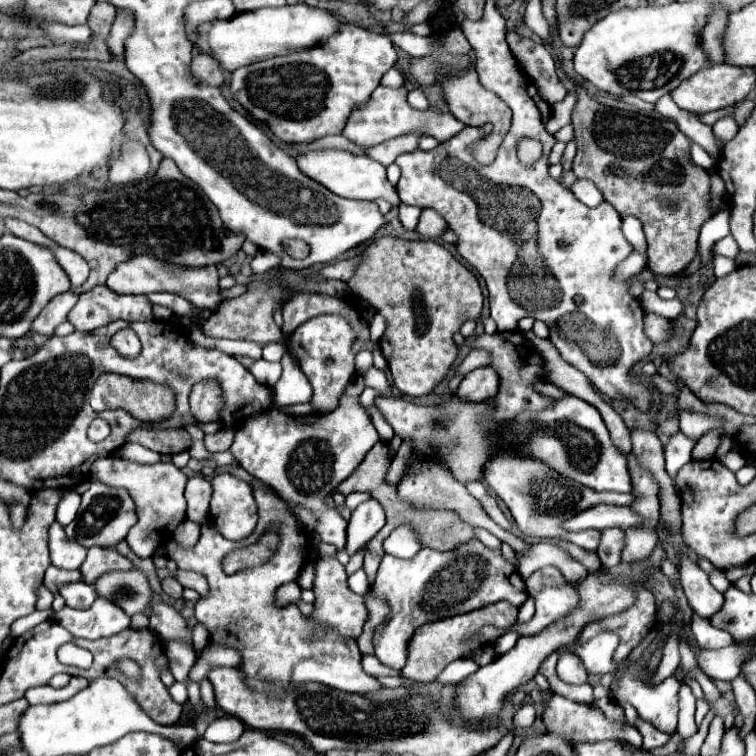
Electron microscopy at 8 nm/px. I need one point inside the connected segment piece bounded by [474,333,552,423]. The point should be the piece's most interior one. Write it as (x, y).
(517, 363)

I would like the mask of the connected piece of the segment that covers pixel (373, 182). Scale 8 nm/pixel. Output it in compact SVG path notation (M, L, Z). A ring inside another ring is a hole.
M312 151L298 157L298 165L304 175L310 175L314 181L322 183L326 189L344 199L362 199L376 201L386 199L392 207L398 207L402 201L396 187L386 179L386 167L366 155L354 155L350 151Z

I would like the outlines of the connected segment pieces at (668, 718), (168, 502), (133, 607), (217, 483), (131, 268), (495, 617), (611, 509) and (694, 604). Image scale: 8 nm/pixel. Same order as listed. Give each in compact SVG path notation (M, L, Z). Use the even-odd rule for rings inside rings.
M626 671L626 675L620 675L614 699L628 701L644 721L672 735L678 721L678 689L680 681L676 677L668 677L658 687L648 687Z
M106 457L98 459L92 467L92 479L102 479L102 483L112 487L124 487L130 491L136 511L138 511L138 523L134 529L130 529L126 541L130 549L138 557L152 557L158 547L162 547L166 541L170 541L174 529L186 519L186 499L184 499L184 487L188 477L174 465L174 463L156 463L156 465L140 465L130 463L120 457ZM166 535L166 539L158 539Z
M112 571L94 581L98 597L114 601L128 617L146 613L152 603L152 587L144 571Z
M230 473L216 475L212 479L212 487L214 487L210 501L212 523L230 541L248 537L258 521L258 507L252 497L252 487Z
M136 255L124 263L118 263L116 269L110 273L106 285L112 291L118 293L132 293L132 295L148 295L148 293L156 293L156 291L166 291L166 293L176 293L182 295L184 299L188 299L192 305L196 307L204 307L204 309L216 309L218 303L222 301L220 297L220 287L218 287L218 271L214 265L208 267L182 267L182 265L174 265L174 263L166 263L160 261L158 257L152 255Z
M498 601L498 603L486 605L482 609L476 609L472 613L440 619L434 623L426 623L426 627L420 627L414 633L414 639L410 641L408 663L402 669L402 675L408 679L414 679L414 681L420 681L420 683L434 681L448 663L460 659L466 651L472 651L476 647L476 643L466 643L466 639L470 639L474 635L474 631L478 631L478 627L482 627L482 625L510 627L512 623L516 623L516 619L518 619L518 607L514 607L506 601Z
M596 505L576 513L574 517L562 523L564 531L584 531L584 529L606 529L606 527L620 527L628 529L638 525L640 519L630 511L630 507L616 507L616 505Z
M678 553L680 559L680 581L682 581L682 589L688 597L690 607L694 609L694 613L702 619L710 619L712 615L716 615L722 609L724 603L724 595L718 593L710 581L708 575L686 555L686 553Z

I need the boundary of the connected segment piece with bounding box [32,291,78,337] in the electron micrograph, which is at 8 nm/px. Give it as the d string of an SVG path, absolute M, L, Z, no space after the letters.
M66 291L62 295L56 295L44 309L42 315L38 315L38 319L32 323L32 331L42 333L46 337L54 335L54 329L66 321L70 309L76 305L78 295L74 291Z

